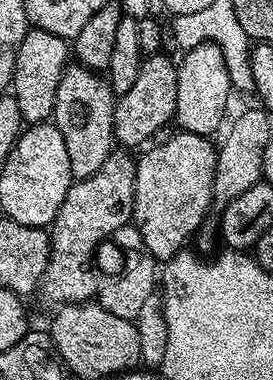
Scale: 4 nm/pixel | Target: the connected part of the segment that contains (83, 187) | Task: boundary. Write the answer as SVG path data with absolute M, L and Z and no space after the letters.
M120 149L113 150L112 156L106 165L102 165L102 169L98 169L98 173L75 180L66 193L66 201L62 201L62 209L58 209L50 224L50 261L39 290L57 299L57 304L88 301L97 294L98 282L92 272L92 258L100 242L111 237L118 228L129 226L132 217L136 159L128 155L131 154Z

